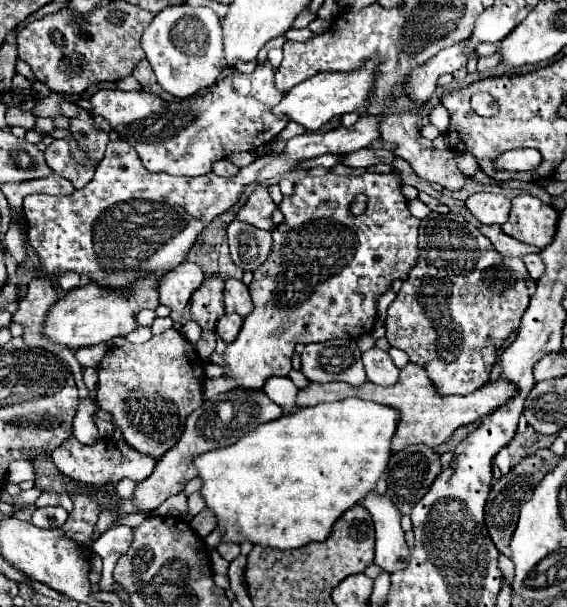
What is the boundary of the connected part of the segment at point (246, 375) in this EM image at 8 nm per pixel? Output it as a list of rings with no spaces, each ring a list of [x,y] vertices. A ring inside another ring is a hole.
[[[333,172],[317,178],[317,176],[305,176],[301,180],[295,182],[295,192],[291,196],[285,196],[281,200],[281,204],[277,206],[283,212],[283,224],[275,226],[273,230],[273,252],[269,254],[269,260],[265,260],[265,264],[261,264],[261,268],[257,268],[257,272],[253,272],[253,282],[249,284],[249,292],[251,292],[251,300],[253,300],[253,312],[243,320],[243,328],[237,336],[235,342],[231,342],[223,354],[223,376],[231,378],[237,382],[237,388],[245,388],[245,390],[261,390],[267,382],[267,378],[271,376],[287,376],[291,370],[291,356],[293,356],[293,348],[297,342],[325,342],[331,338],[359,338],[367,332],[373,330],[375,318],[377,318],[377,298],[391,286],[391,282],[395,278],[407,278],[409,270],[413,268],[415,260],[417,260],[417,230],[419,230],[419,220],[409,212],[407,208],[407,200],[401,194],[401,184],[395,180],[393,174],[371,174],[365,172],[361,176],[337,176]],[[365,194],[367,196],[367,208],[361,216],[353,216],[351,214],[351,202],[355,200],[355,196]]]

